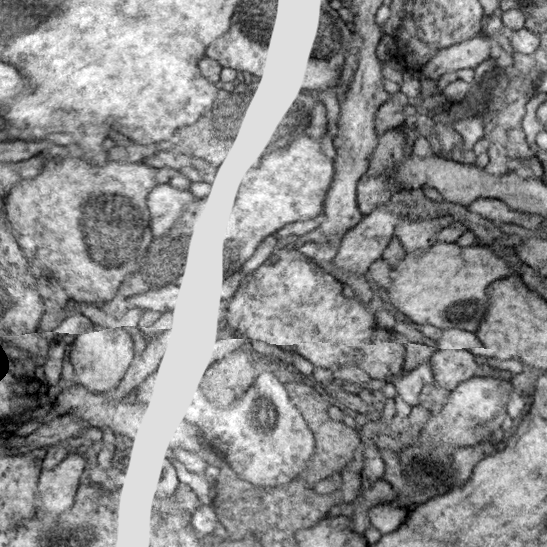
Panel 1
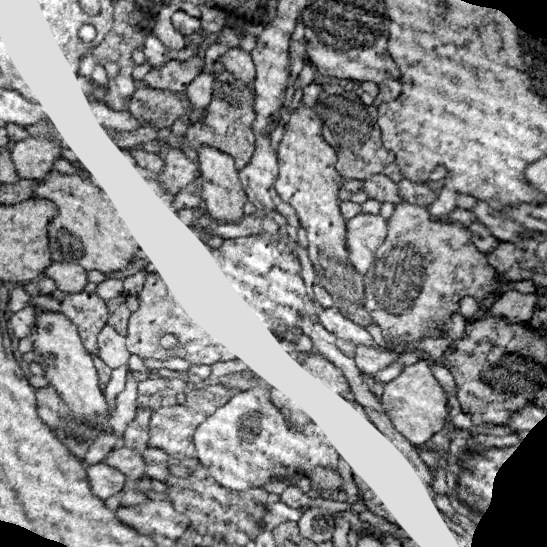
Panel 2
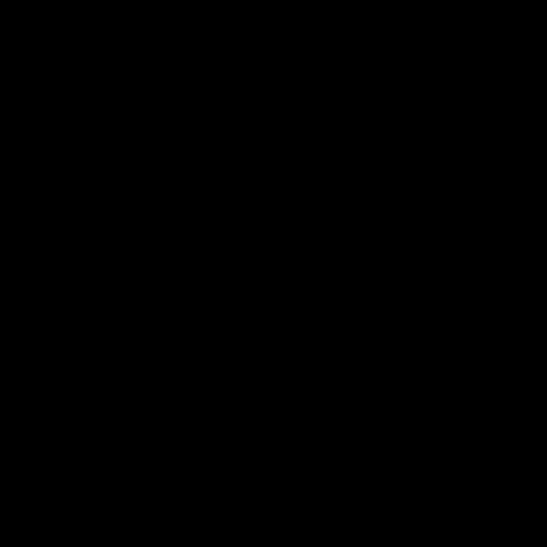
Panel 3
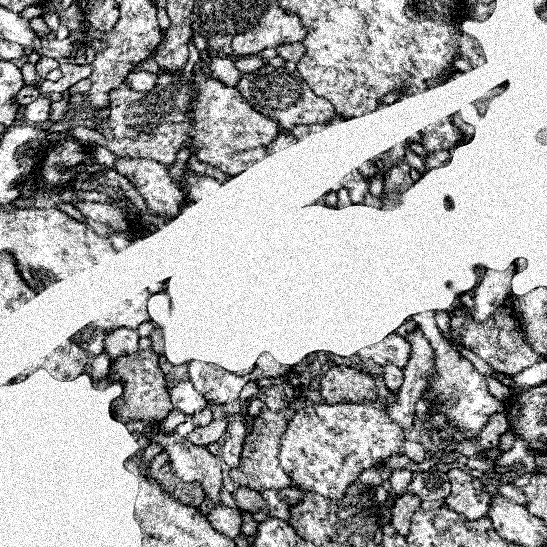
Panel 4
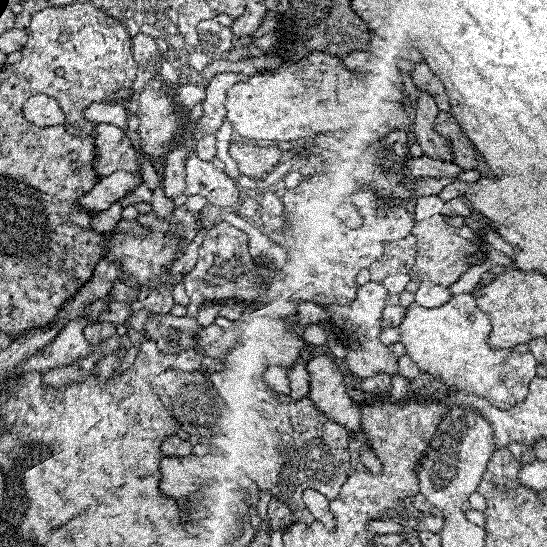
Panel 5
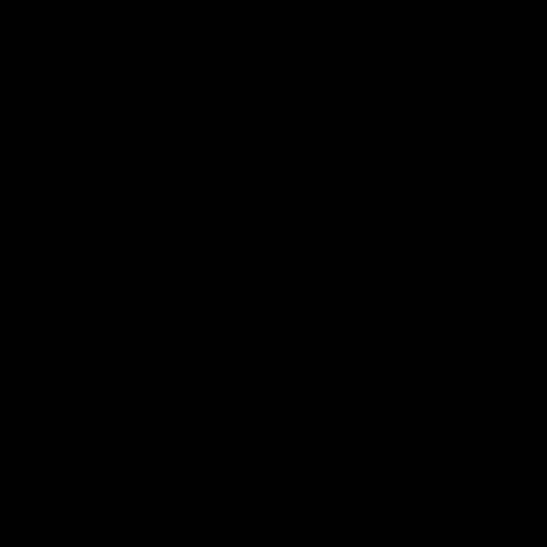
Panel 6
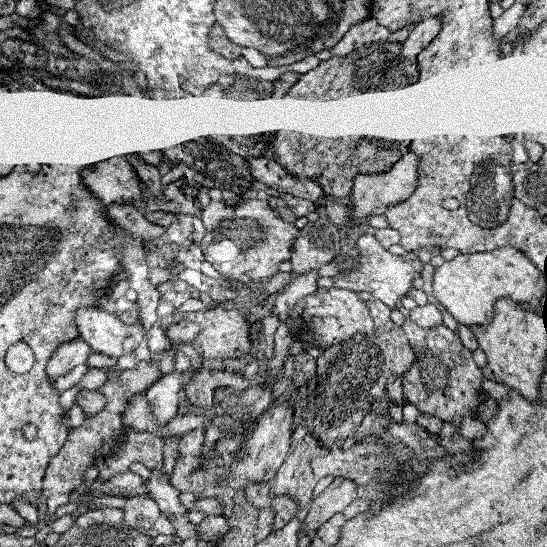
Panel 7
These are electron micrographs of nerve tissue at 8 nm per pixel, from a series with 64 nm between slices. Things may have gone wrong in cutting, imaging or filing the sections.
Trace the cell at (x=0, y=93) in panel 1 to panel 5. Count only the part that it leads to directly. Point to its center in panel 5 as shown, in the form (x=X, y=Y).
(x=70, y=344)

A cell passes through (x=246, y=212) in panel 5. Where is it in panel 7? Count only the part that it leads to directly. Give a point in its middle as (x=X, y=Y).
(x=220, y=293)

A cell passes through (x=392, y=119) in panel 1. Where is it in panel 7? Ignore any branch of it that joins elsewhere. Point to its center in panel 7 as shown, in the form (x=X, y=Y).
(x=421, y=36)

